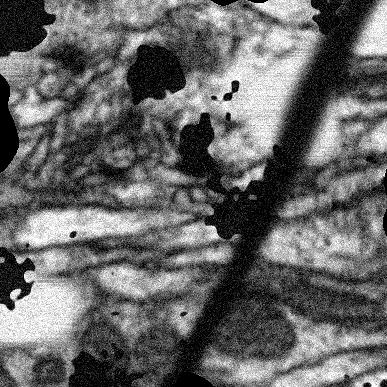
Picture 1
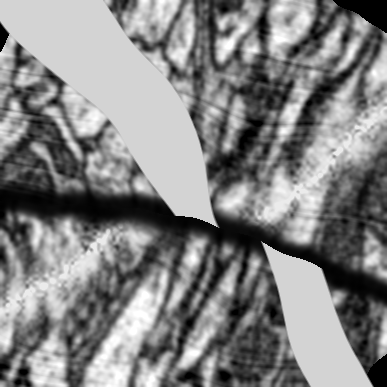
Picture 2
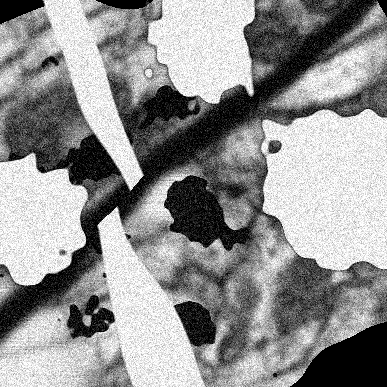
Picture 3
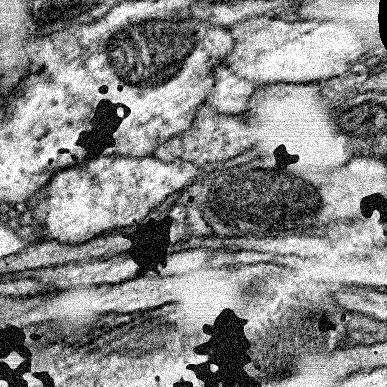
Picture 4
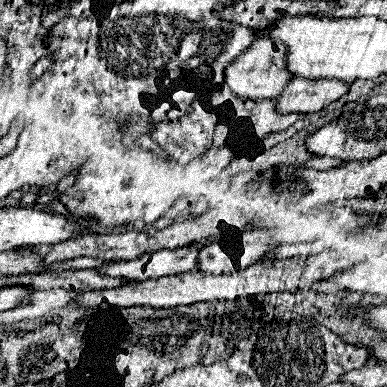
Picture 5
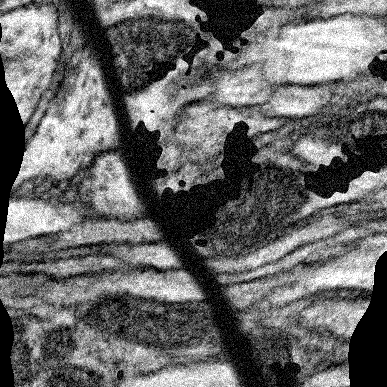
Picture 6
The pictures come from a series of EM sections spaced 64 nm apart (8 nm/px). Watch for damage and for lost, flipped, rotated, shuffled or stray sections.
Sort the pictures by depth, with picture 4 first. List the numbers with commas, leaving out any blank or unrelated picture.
4, 6, 5, 2, 3, 1

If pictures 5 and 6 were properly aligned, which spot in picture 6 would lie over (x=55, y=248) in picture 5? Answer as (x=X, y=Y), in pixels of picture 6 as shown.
(x=77, y=235)

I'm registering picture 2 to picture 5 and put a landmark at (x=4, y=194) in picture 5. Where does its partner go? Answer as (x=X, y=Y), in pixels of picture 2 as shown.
(x=67, y=364)

